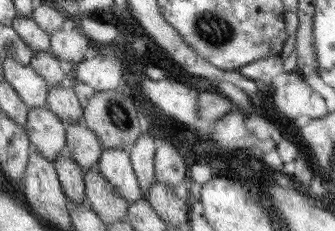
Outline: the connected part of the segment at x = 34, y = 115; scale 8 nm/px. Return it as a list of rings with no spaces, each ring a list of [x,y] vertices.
[[[48,108],[30,109],[25,125],[29,142],[41,155],[54,161],[65,147],[65,123]]]

